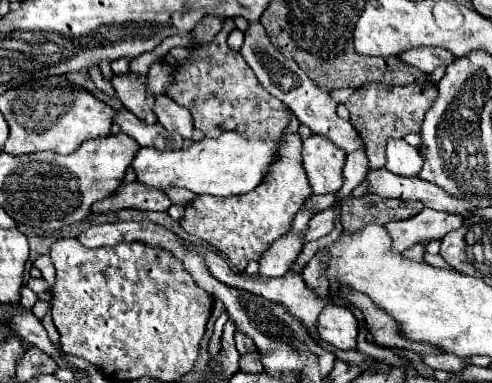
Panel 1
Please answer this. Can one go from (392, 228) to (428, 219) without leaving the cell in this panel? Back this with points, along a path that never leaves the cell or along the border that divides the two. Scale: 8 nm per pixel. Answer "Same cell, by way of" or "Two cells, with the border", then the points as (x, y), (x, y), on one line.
Same cell, by way of (418, 220)

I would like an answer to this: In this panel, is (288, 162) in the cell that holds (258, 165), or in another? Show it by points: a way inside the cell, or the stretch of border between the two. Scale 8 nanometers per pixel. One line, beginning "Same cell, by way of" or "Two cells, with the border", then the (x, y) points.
Two cells, with the border (250, 192), (264, 180), (267, 172), (270, 171), (271, 164), (277, 160), (279, 146), (286, 137), (291, 135)

